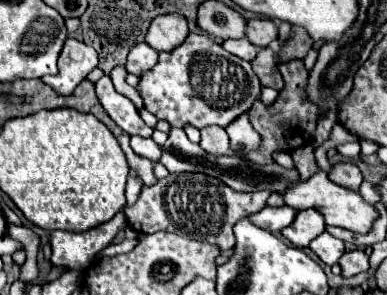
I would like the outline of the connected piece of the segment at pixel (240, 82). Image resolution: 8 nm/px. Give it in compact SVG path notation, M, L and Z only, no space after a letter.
M188 34L184 44L172 52L160 52L158 64L140 76L136 86L146 110L158 120L166 120L174 128L190 124L198 130L212 124L226 128L252 108L260 98L260 88L250 62L232 56L212 36L204 34Z

